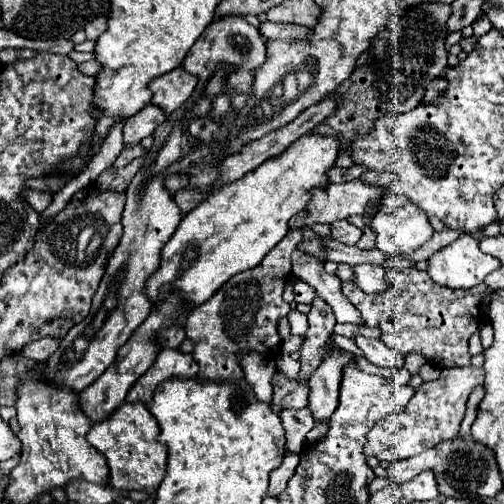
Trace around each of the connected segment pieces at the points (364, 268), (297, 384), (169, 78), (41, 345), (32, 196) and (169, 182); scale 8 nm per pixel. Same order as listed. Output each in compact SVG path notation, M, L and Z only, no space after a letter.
M362 264L362 266L352 266L354 272L354 282L358 288L364 292L382 292L386 288L384 284L384 274L386 270L376 264Z
M278 372L272 380L274 386L274 400L272 408L282 412L284 408L306 408L308 406L308 386L300 380L288 380L282 372Z
M182 66L174 68L172 72L154 78L148 88L154 92L152 104L164 110L164 116L168 118L174 110L178 110L192 94L196 86L196 76L188 74Z
M44 338L40 342L26 344L26 348L22 350L22 354L28 356L28 358L34 358L38 362L46 362L46 358L58 348L58 344L60 344L58 338Z
M27 189L22 193L22 197L37 212L43 212L52 201L52 194L49 192Z
M178 174L169 175L164 180L164 185L168 188L171 194L175 194L181 188L189 184L189 179Z

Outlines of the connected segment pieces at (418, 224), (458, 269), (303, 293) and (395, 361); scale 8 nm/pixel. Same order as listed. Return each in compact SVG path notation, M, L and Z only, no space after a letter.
M400 194L386 196L384 208L372 218L372 228L376 232L376 248L390 256L408 256L420 246L424 246L434 234L428 216L418 206L414 206L406 196Z
M462 234L462 238L430 256L428 274L436 284L454 290L468 290L482 284L484 278L500 266L498 258L492 258L478 248L478 240L474 236Z
M296 282L294 284L294 302L296 304L300 304L300 302L304 302L304 304L310 304L312 300L314 300L314 288L312 286L308 286L306 282Z
M356 338L356 346L364 352L364 356L376 364L376 366L390 366L390 368L400 368L404 366L404 354L398 350L388 348L382 340L366 340L366 338Z

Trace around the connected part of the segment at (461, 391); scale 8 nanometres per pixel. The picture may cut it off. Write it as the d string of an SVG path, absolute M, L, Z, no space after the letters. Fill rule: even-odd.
M466 366L466 368L448 368L442 370L438 380L424 382L412 400L408 402L408 408L398 414L388 414L382 418L370 432L368 442L364 446L366 456L376 456L379 461L396 462L402 458L416 456L418 452L424 452L428 448L434 448L436 444L444 440L452 440L458 436L464 412L466 412L466 402L470 392L484 384L484 370ZM392 428L394 428L394 442L392 442Z

